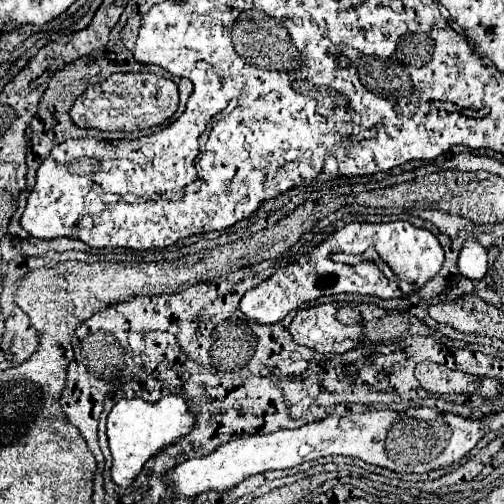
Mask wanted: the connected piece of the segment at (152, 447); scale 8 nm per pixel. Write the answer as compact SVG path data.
M168 395L158 403L144 399L120 399L108 413L108 447L112 453L112 479L120 487L128 487L140 473L144 463L162 447L174 445L174 441L186 435L194 425L194 417L186 409L186 401L178 395Z

